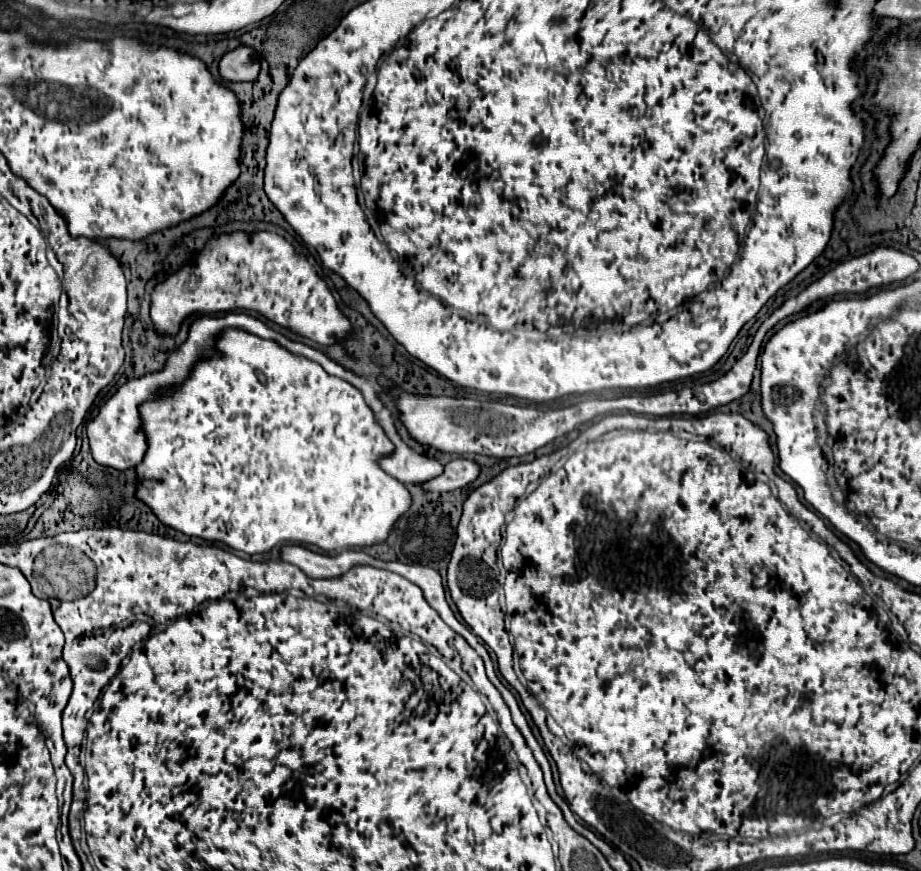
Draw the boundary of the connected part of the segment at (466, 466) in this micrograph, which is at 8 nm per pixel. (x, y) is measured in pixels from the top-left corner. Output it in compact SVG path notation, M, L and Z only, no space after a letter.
M455 459L445 465L443 475L427 481L427 485L423 485L423 487L429 491L437 491L437 493L455 491L455 489L461 489L461 487L473 483L479 477L479 471L481 471L481 467L475 461Z

